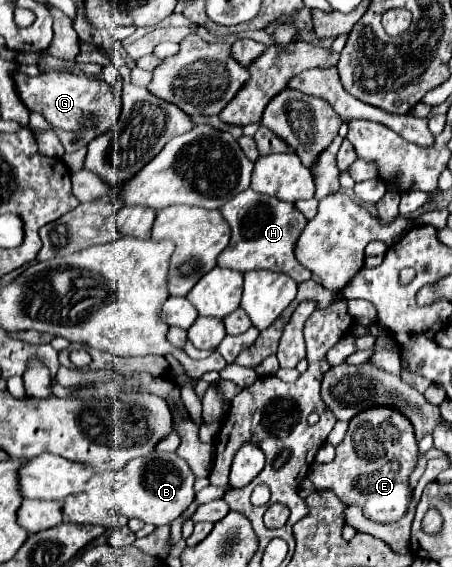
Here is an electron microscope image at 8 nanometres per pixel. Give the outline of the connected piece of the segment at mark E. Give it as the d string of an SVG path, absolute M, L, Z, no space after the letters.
M367 409L351 419L349 431L337 447L335 461L311 465L309 481L317 489L333 491L345 505L361 505L365 515L373 521L399 521L411 501L407 479L417 463L417 439L403 441L403 437L409 435L413 435L413 427L401 413L393 409Z

